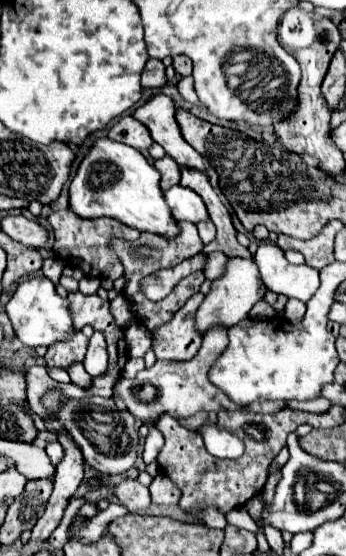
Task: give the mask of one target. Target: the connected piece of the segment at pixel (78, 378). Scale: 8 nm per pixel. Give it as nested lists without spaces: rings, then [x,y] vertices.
[[[72,362],[68,366],[68,374],[70,374],[70,378],[72,378],[74,384],[78,384],[78,386],[90,386],[90,374],[82,366],[82,362]]]

